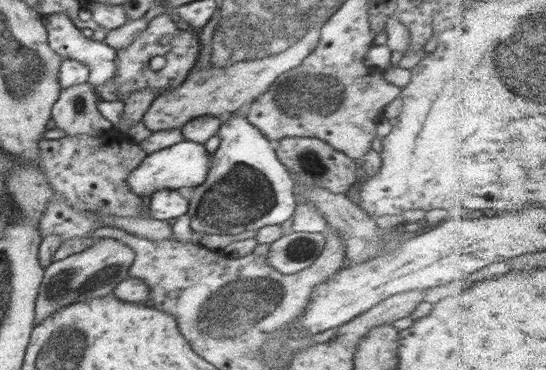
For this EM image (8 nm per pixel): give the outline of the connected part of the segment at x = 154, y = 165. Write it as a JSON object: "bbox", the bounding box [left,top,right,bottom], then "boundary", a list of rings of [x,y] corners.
{"bbox":[126,140,211,197],"boundary":[[[184,140],[149,154],[132,171],[126,174],[128,186],[141,197],[162,189],[177,190],[200,186],[207,177],[211,160],[203,144]]]}

